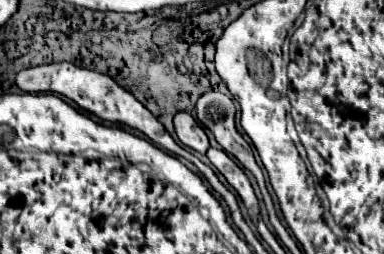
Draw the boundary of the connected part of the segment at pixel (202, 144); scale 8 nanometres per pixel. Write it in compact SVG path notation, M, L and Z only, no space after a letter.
M179 112L175 114L175 134L177 138L189 146L191 150L199 152L199 154L205 154L207 148L209 148L209 140L207 140L207 134L205 130L201 128L201 124L189 114L189 112Z

